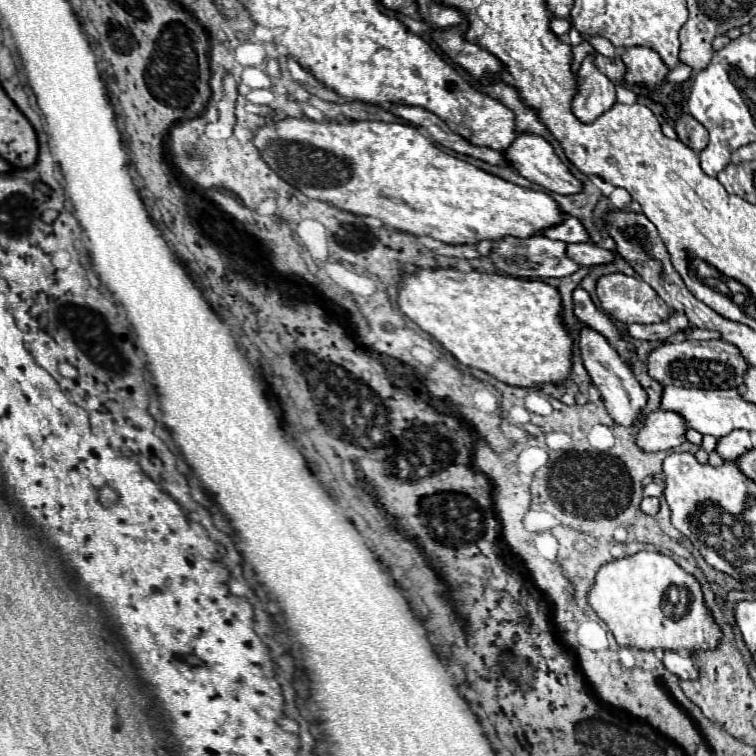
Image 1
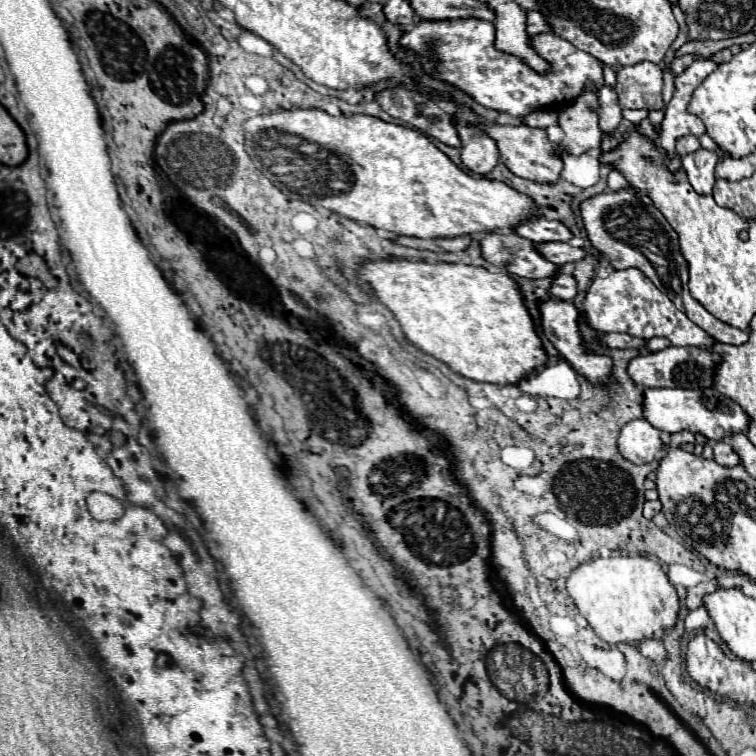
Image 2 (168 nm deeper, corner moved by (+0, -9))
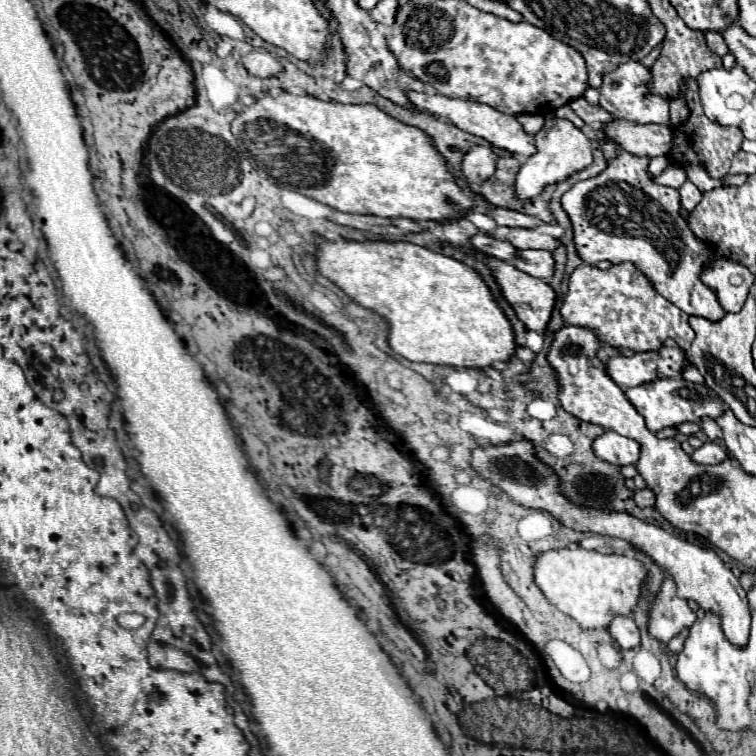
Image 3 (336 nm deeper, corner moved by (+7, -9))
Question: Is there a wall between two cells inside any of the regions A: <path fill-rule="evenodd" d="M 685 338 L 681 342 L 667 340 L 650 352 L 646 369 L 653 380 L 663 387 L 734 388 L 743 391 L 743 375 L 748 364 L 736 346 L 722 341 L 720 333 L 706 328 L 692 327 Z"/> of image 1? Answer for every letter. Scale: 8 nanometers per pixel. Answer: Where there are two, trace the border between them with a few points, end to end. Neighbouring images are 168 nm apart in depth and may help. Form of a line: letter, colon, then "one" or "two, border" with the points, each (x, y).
A: two, border (686, 339), (703, 340), (720, 339)

